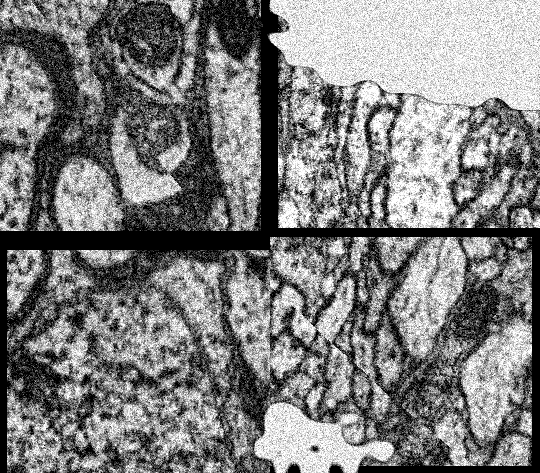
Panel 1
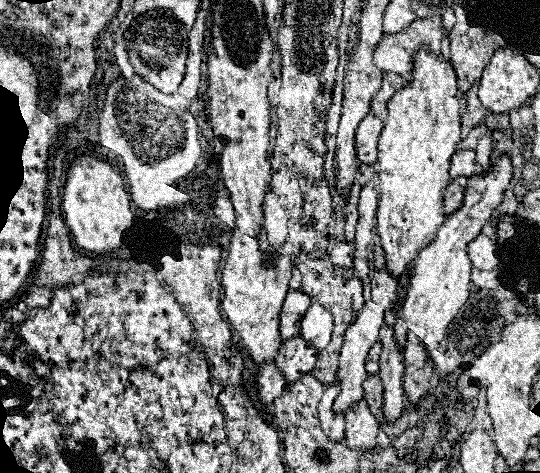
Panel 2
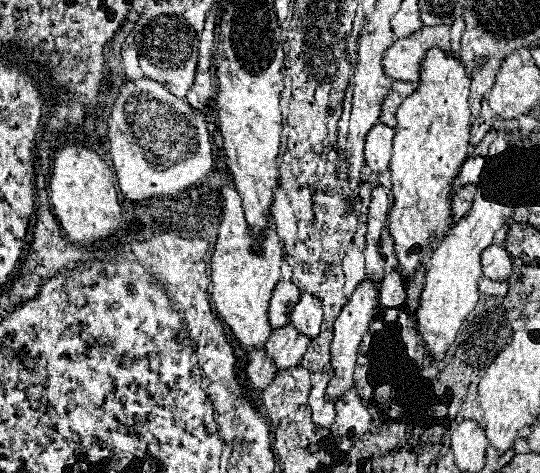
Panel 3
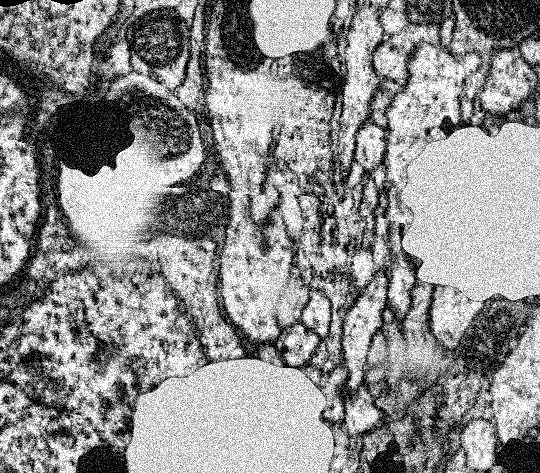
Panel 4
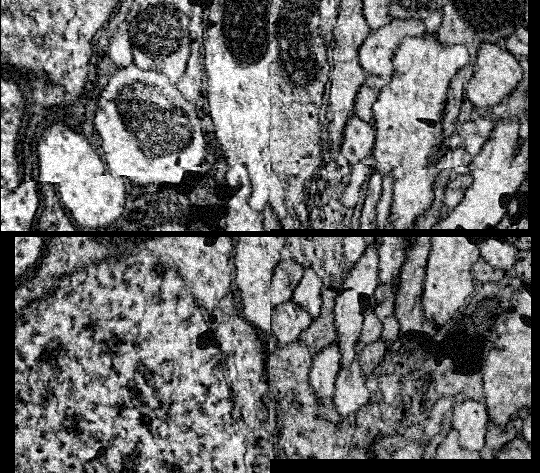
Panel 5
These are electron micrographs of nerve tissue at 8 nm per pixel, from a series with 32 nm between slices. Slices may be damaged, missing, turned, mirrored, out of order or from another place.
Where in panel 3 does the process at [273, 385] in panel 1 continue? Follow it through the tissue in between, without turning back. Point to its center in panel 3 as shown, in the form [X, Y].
[261, 371]

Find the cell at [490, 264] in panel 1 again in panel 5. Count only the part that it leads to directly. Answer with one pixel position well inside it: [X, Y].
[482, 272]

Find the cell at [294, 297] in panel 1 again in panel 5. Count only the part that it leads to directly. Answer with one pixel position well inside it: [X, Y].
[307, 293]

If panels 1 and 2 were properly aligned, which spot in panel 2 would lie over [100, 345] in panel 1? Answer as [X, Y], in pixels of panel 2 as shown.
[96, 331]

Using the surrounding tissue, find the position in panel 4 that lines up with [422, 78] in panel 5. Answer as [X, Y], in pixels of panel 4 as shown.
[434, 83]

